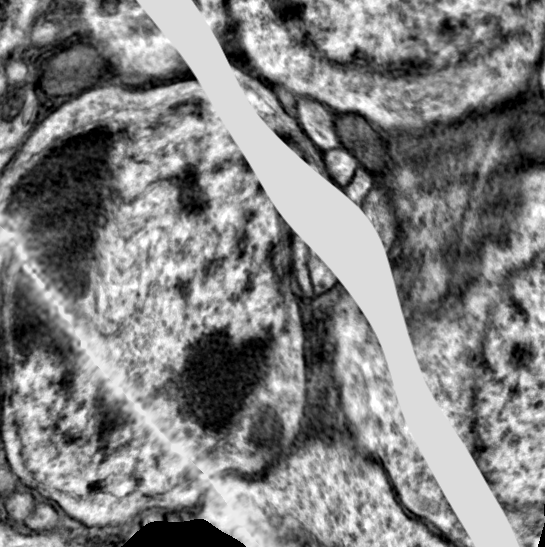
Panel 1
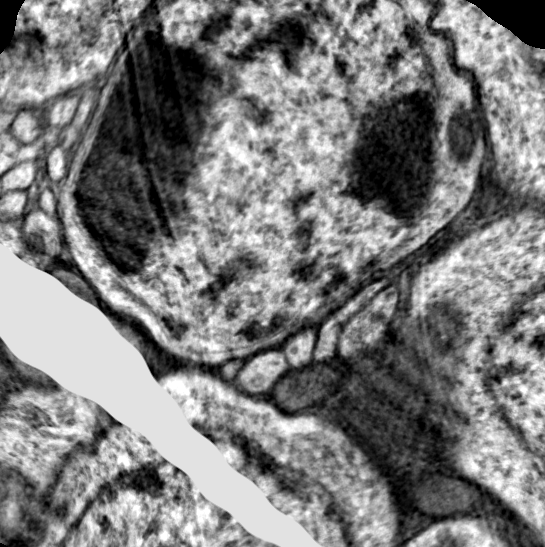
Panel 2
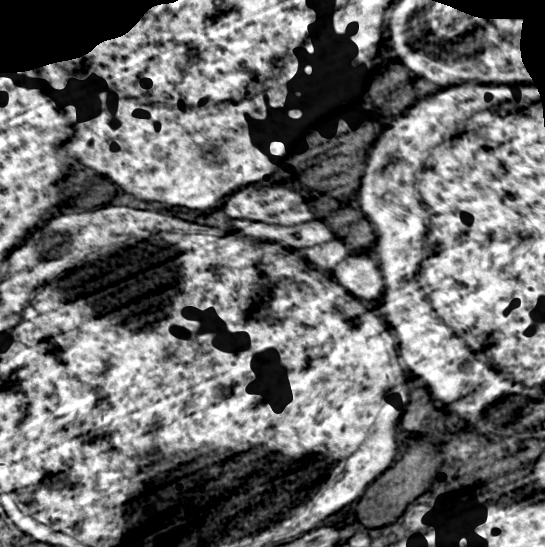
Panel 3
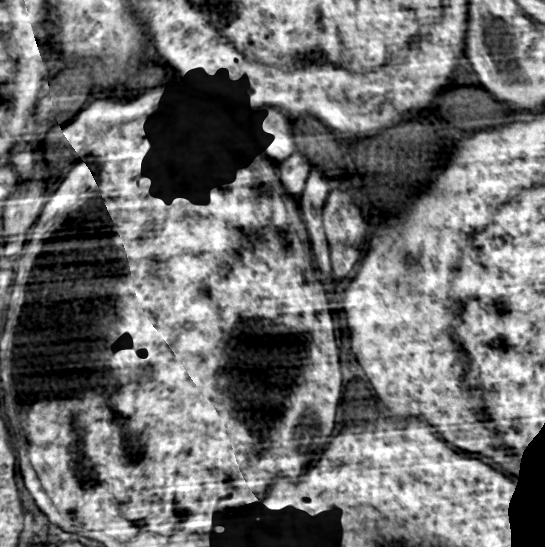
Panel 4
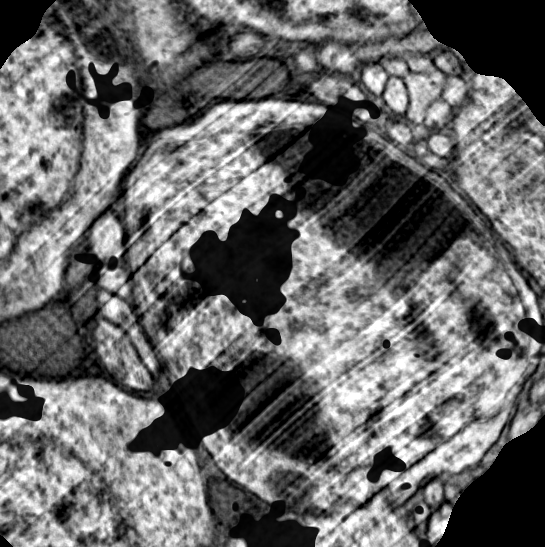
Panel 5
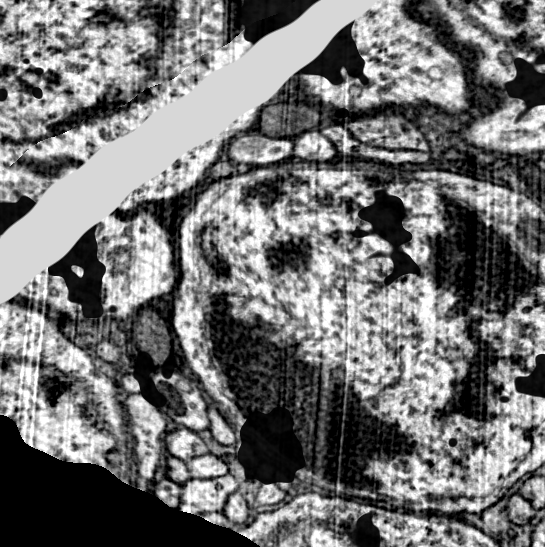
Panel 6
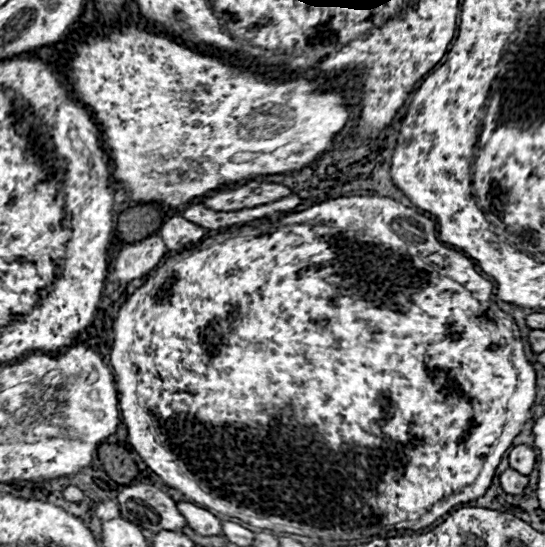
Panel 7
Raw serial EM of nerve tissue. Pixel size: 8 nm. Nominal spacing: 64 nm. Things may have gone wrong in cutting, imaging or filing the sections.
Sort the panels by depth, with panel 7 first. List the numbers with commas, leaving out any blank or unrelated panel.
7, 6, 1, 2, 4, 5, 3

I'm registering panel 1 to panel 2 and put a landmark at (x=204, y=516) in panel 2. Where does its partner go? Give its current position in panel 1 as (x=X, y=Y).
(x=360, y=24)

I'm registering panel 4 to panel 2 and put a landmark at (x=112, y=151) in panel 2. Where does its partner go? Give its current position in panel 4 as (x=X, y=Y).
(x=41, y=305)

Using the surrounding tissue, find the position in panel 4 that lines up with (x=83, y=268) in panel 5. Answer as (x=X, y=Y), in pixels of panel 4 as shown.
(x=312, y=137)

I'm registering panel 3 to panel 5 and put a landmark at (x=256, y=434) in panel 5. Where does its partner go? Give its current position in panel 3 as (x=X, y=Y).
(x=119, y=256)

